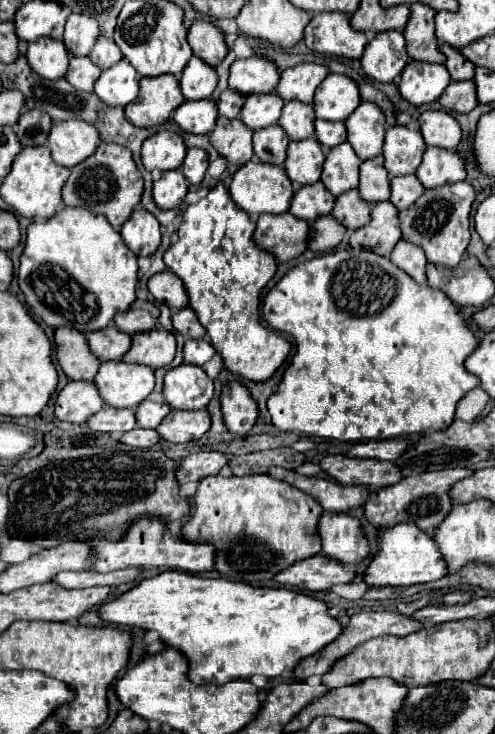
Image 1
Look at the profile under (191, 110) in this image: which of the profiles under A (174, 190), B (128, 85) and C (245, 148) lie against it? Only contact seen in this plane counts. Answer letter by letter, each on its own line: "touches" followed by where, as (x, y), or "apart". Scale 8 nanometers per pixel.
A: apart
B: apart
C: touches (214, 125)

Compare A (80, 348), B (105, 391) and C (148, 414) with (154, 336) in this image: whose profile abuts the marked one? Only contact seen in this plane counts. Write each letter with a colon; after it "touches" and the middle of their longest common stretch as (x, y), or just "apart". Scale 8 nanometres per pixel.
A: apart
B: touches (138, 364)
C: apart

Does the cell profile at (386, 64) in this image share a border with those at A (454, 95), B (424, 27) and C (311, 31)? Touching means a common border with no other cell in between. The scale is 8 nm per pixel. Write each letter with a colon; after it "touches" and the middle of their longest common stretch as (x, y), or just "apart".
A: apart
B: touches (405, 46)
C: touches (364, 47)

